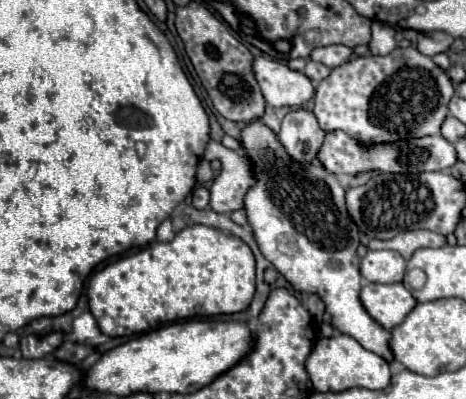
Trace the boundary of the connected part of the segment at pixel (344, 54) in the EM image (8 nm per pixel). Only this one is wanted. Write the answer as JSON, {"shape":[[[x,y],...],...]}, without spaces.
{"shape":[[[322,46],[322,48],[314,48],[310,54],[310,60],[322,62],[328,68],[336,68],[340,64],[344,64],[350,58],[352,50],[348,46]]]}

